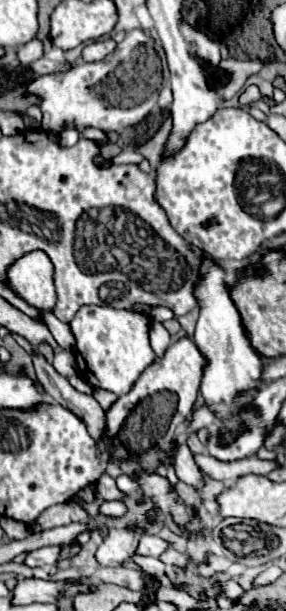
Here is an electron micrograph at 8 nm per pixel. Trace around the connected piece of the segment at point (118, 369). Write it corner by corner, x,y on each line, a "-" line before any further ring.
82,306
70,322
76,340
78,376
94,388
104,388
118,396
130,392
138,376
154,362
148,330
150,316
136,310
116,310
110,306

